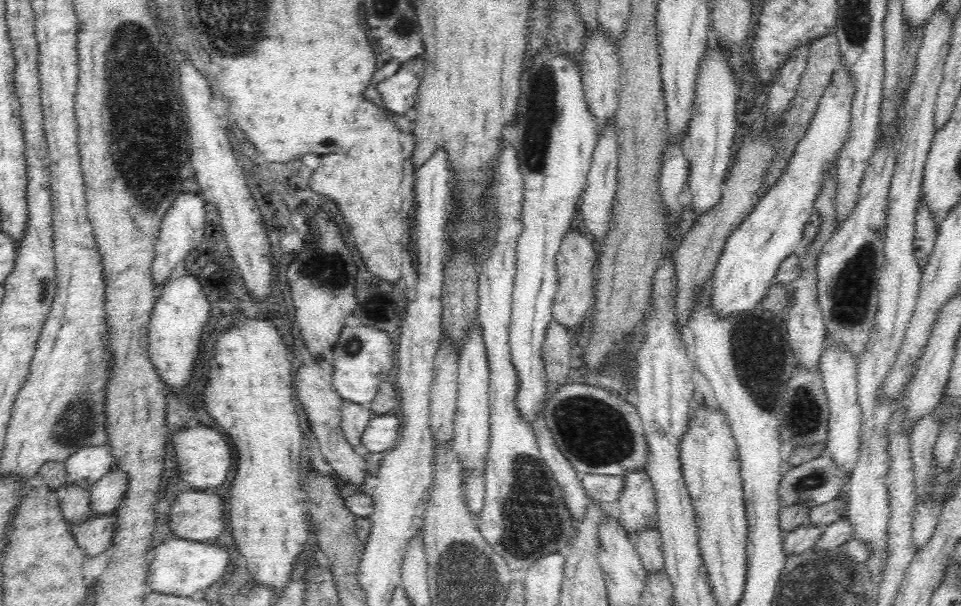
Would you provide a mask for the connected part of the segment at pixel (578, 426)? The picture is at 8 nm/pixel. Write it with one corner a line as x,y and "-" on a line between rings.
575,381
556,389
542,410
560,453
576,472
586,472
582,484
590,502
616,502
623,490
623,474
646,466
648,446
641,418
630,400
605,388

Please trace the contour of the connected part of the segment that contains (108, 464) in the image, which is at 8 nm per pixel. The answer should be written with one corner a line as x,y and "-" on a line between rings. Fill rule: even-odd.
107,445
80,448
64,462
67,483
73,483
88,489
109,473
113,468
114,458

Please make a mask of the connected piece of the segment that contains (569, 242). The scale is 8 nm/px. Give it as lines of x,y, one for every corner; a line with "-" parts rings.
571,228
566,232
556,257
557,290
553,298
552,316
559,324
574,328
582,322
584,314
592,306
595,293
596,252
592,240
582,234
580,228

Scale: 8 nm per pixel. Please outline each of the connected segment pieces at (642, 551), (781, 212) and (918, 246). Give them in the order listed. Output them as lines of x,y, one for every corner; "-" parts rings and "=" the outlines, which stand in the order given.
642,528
631,534
636,551
647,572
660,570
664,565
661,534
654,528
=
839,65
837,69
784,174
726,241
710,282
713,287
713,308
722,316
759,306
759,300
764,298
766,290
773,284
772,278
780,262
800,250
799,243
812,215
812,204
820,190
824,170
830,168
832,162
837,162
850,128
850,102
855,83
846,68
=
920,201
916,209
914,256
922,269
928,264
928,259
932,254
937,231
937,224
932,219
928,207
924,205
924,201

